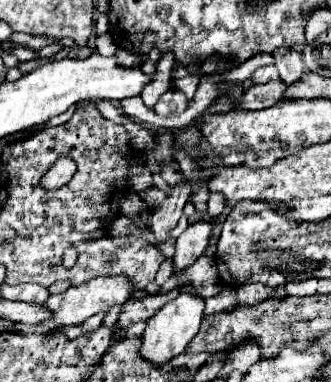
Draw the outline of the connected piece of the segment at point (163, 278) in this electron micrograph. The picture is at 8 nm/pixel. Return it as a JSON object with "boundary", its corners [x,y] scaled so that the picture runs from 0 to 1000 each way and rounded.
{"boundary":[[[498,675],[471,717],[468,738],[477,746],[489,749],[505,736],[505,730],[523,717],[523,712],[523,681],[514,675]]]}

